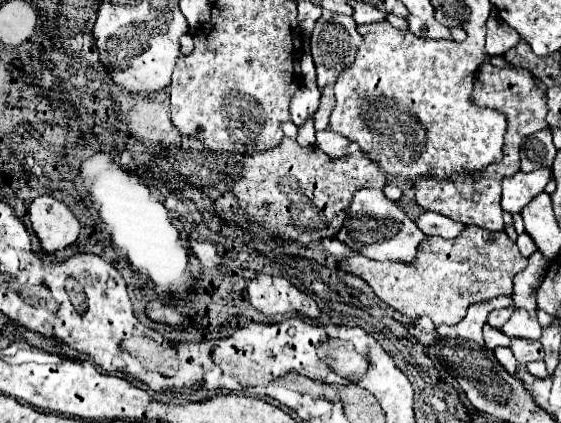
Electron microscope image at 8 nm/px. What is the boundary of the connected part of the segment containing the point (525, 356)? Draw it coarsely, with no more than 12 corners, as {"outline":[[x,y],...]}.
{"outline":[[513,339],[517,363],[541,361],[543,345],[539,341]]}

